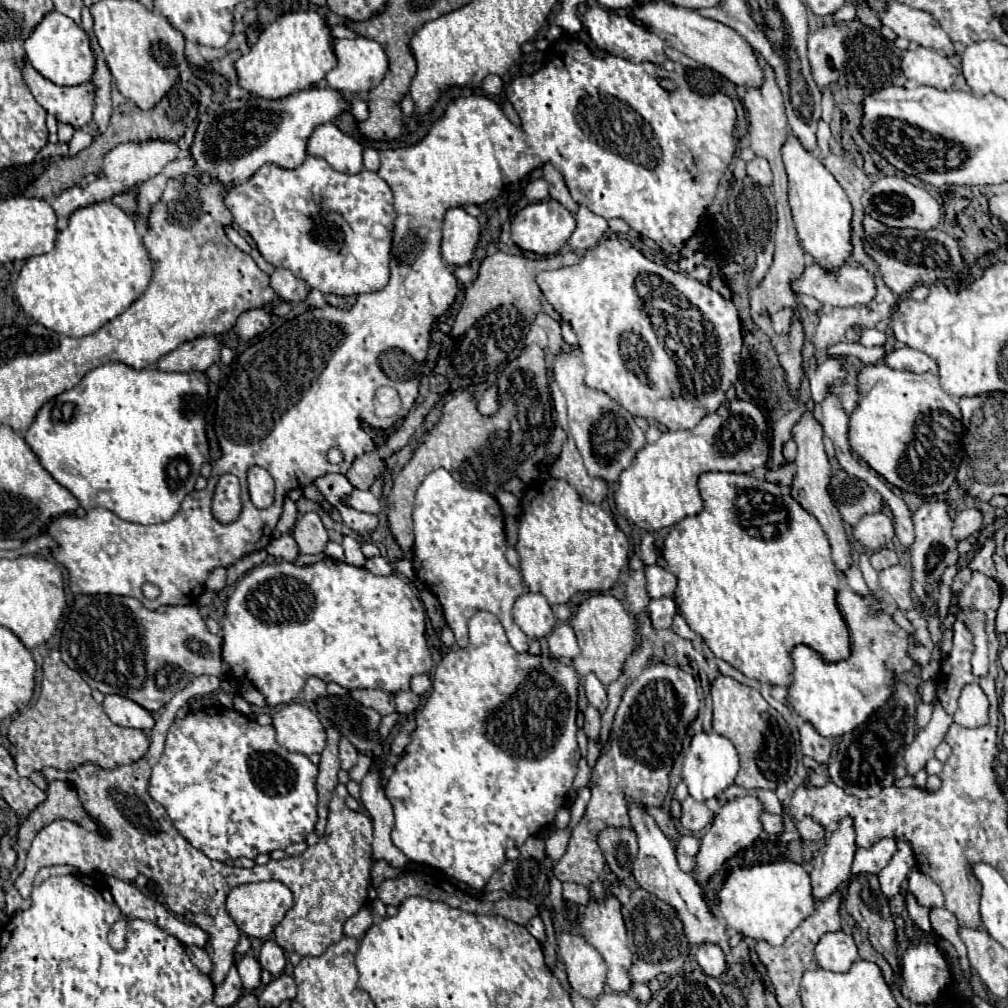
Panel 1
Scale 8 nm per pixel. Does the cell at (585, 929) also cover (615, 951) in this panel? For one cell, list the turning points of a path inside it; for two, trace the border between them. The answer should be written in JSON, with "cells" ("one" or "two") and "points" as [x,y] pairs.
{"cells":"one","points":[[602,936]]}

